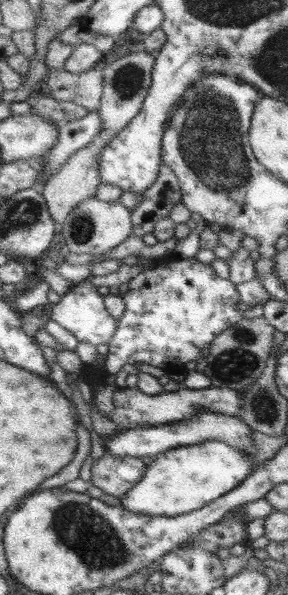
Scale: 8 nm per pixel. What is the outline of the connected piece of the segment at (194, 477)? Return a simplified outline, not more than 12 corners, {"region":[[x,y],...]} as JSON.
{"region":[[221,441],[157,454],[121,507],[175,517],[243,482],[252,458]]}

